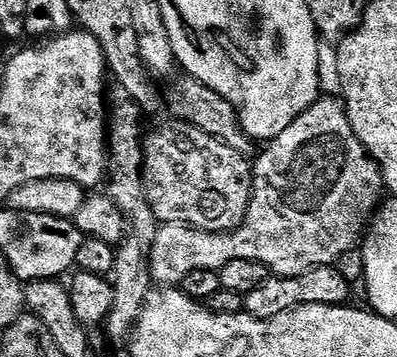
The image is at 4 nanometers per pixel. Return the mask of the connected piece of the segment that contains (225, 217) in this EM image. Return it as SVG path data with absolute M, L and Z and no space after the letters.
M170 121L166 127L161 127L158 131L151 130L144 136L144 180L147 201L154 211L154 217L159 224L183 223L187 227L195 227L199 231L234 231L245 219L245 214L249 208L249 198L253 192L253 172L251 163L246 156L241 155L235 149L225 143L221 143L213 136L209 136L201 128L193 126L192 123L184 121Z

